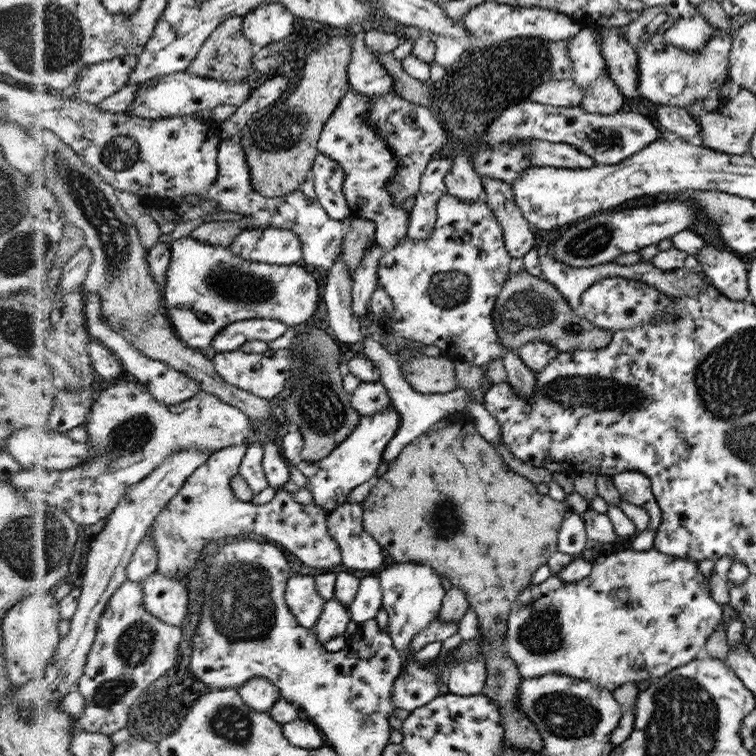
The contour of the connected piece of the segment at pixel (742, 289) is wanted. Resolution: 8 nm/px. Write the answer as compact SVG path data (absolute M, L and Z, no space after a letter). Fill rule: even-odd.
M705 246L697 254L703 272L712 284L735 301L744 301L749 294L746 264L735 253L718 246Z

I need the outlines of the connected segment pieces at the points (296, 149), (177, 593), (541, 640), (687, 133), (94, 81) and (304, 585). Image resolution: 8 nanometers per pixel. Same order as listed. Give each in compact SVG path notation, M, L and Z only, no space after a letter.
M351 33L336 36L307 54L298 87L284 102L255 117L243 135L243 143L253 168L254 186L267 197L293 193L306 180L318 154L316 142L342 97L350 88L348 68L352 51Z
M156 572L142 581L145 603L154 614L167 623L182 626L190 612L190 588L186 582Z
M630 548L620 549L616 553L612 553L604 558L603 562L594 565L594 568L586 579L581 582L566 582L553 576L544 580L541 584L528 586L521 596L513 603L510 609L508 624L504 632L504 640L506 641L506 653L517 663L520 668L521 677L538 678L548 673L560 673L570 675L574 678L586 679L595 685L606 687L606 690L613 691L626 682L642 682L648 678L654 680L664 677L671 670L680 666L689 664L690 661L703 655L704 646L708 637L714 634L718 625L722 622L722 607L715 601L710 593L710 580L706 575L702 575L697 561L686 558L678 558L673 555L663 553L654 548L647 551L637 551Z
M654 104L653 110L656 120L664 126L670 137L682 139L701 136L701 126L698 120L692 118L687 109L667 104Z
M128 55L92 65L81 79L77 99L100 105L129 85L138 63L139 57Z
M300 573L290 578L285 598L298 624L311 630L320 620L327 601L317 590L316 578Z

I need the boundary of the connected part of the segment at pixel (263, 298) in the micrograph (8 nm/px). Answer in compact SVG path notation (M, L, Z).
M191 236L173 242L171 248L172 259L167 270L164 292L167 313L181 339L194 349L211 346L221 330L235 322L272 318L295 327L306 324L318 308L318 284L314 276L306 268L302 268L302 263L275 265L253 261L237 255L231 247L204 244Z

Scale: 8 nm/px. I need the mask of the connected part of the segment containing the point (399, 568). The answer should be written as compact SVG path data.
M394 562L386 570L382 570L378 578L382 591L383 609L389 616L389 629L390 634L393 635L394 646L408 656L407 646L411 638L439 618L446 592L442 587L441 577L430 566Z

